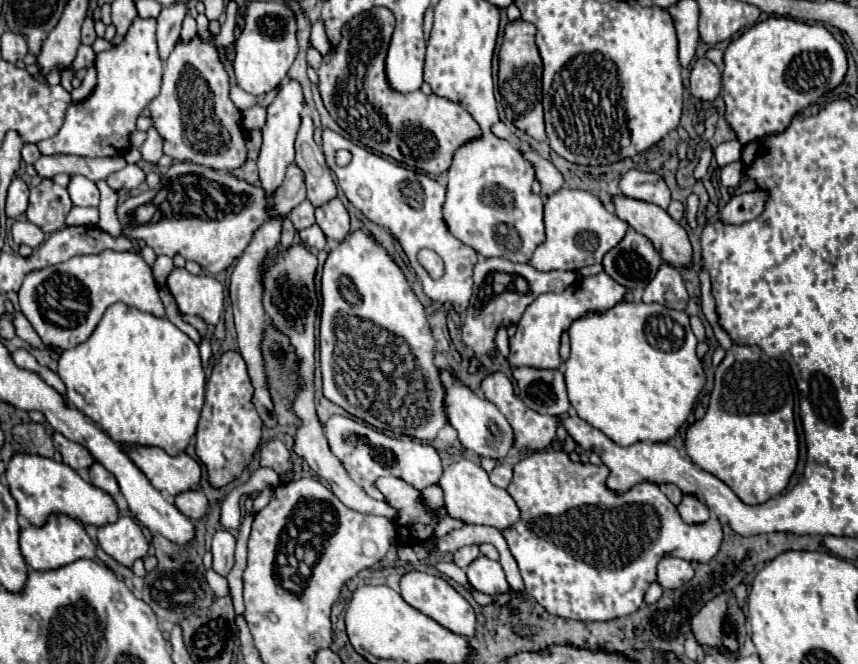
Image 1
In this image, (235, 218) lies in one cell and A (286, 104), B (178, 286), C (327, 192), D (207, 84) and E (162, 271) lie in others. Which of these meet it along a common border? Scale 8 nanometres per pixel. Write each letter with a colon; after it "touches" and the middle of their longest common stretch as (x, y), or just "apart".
A: touches (280, 183)
B: touches (211, 274)
C: touches (304, 179)
D: touches (203, 166)
E: touches (165, 255)

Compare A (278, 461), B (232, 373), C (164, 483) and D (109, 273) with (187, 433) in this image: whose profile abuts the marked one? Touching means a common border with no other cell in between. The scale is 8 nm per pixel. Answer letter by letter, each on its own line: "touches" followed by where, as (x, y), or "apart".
A: apart
B: touches (201, 410)
C: touches (154, 446)
D: touches (104, 313)

